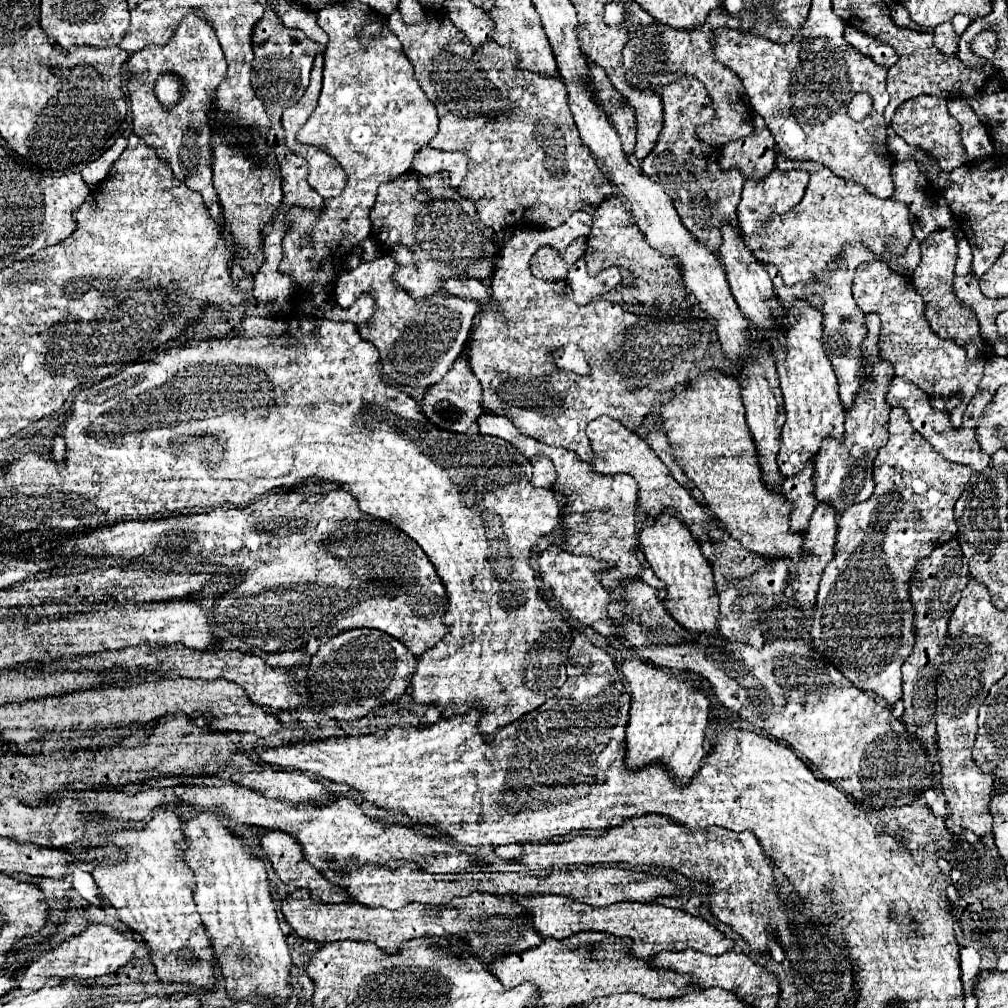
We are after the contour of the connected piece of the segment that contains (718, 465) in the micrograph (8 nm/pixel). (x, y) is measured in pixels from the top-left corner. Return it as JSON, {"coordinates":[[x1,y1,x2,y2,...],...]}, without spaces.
{"coordinates":[[707,371,707,373,699,375,695,381,689,383,687,389,677,393,673,399,669,399,661,407,661,417,663,417,669,445,675,451,677,463,683,467,683,471,687,473,691,483,703,493,711,513,719,519,719,523,725,527,725,531,735,541,739,541,741,547,745,547,747,551,753,551,757,555,769,557,769,559,799,561,805,557,805,551,803,551,805,533,793,533,789,529,791,501,787,501,787,497,781,493,781,489,769,489,763,483,757,447,755,447,755,441,751,437,749,425,747,425,745,413,743,413,741,385,735,377,725,375,721,371]]}

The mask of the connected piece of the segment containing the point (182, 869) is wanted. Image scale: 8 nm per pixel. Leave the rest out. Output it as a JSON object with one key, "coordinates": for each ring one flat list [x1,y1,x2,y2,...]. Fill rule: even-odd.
{"coordinates":[[159,807,145,829,115,829,107,833,107,839,123,853,123,859,113,865,97,865,91,875,103,897,119,911,117,917,151,947,159,979,213,987,213,949,209,949,211,943,193,901,193,873,183,865,181,819,171,807]]}

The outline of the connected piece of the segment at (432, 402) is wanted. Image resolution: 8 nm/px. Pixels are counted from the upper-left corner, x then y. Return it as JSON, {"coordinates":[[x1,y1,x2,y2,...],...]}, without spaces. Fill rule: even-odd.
{"coordinates":[[469,345,463,347,461,355,455,359,453,369,443,377,443,381,439,385,433,385,425,391,425,401,423,401,423,413,441,429,447,431,455,431,455,433,465,433,465,435,475,435,479,433,479,425,477,419,481,415,485,415,485,407,483,407,483,389,475,377,475,373,471,371,469,359,467,359,467,351]]}

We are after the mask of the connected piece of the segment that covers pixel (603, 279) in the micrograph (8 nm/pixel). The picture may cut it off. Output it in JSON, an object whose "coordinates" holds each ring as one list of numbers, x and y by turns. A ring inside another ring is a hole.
{"coordinates":[[571,267,567,275,567,285,571,287,577,305,587,305,595,301,605,291,617,287,619,281,621,281,621,273,617,267,609,267,595,277,589,275,587,267]]}

